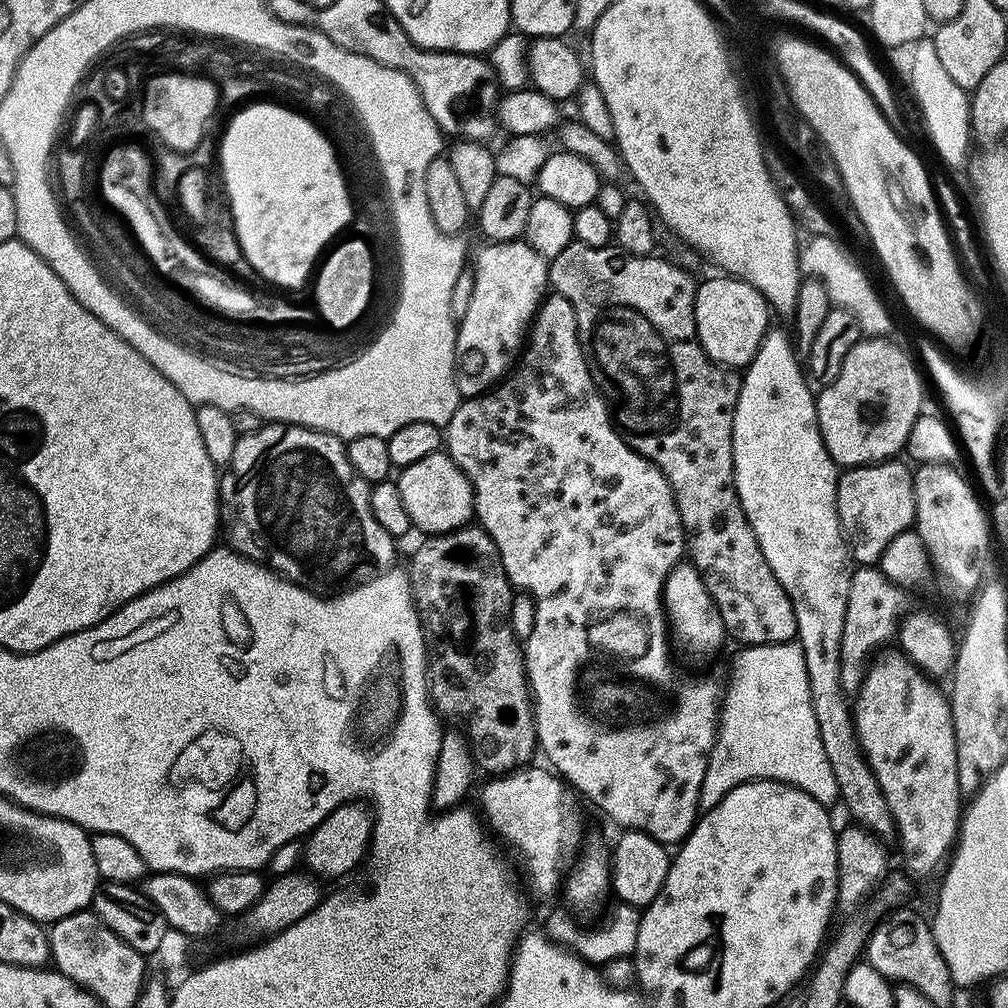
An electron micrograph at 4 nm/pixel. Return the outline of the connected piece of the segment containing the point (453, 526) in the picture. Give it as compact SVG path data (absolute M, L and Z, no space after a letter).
M441 450L414 462L414 466L399 469L394 482L398 486L398 494L402 496L402 506L406 506L406 514L412 519L413 529L421 528L424 534L454 532L463 528L473 519L472 483L464 476L464 471Z

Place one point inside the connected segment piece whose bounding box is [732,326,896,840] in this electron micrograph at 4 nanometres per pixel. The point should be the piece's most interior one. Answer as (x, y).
(785, 480)

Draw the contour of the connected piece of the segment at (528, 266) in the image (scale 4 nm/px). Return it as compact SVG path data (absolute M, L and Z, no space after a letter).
M523 239L485 245L477 250L476 265L470 268L474 292L456 334L456 391L464 398L484 395L517 363L526 329L550 288L549 261Z

